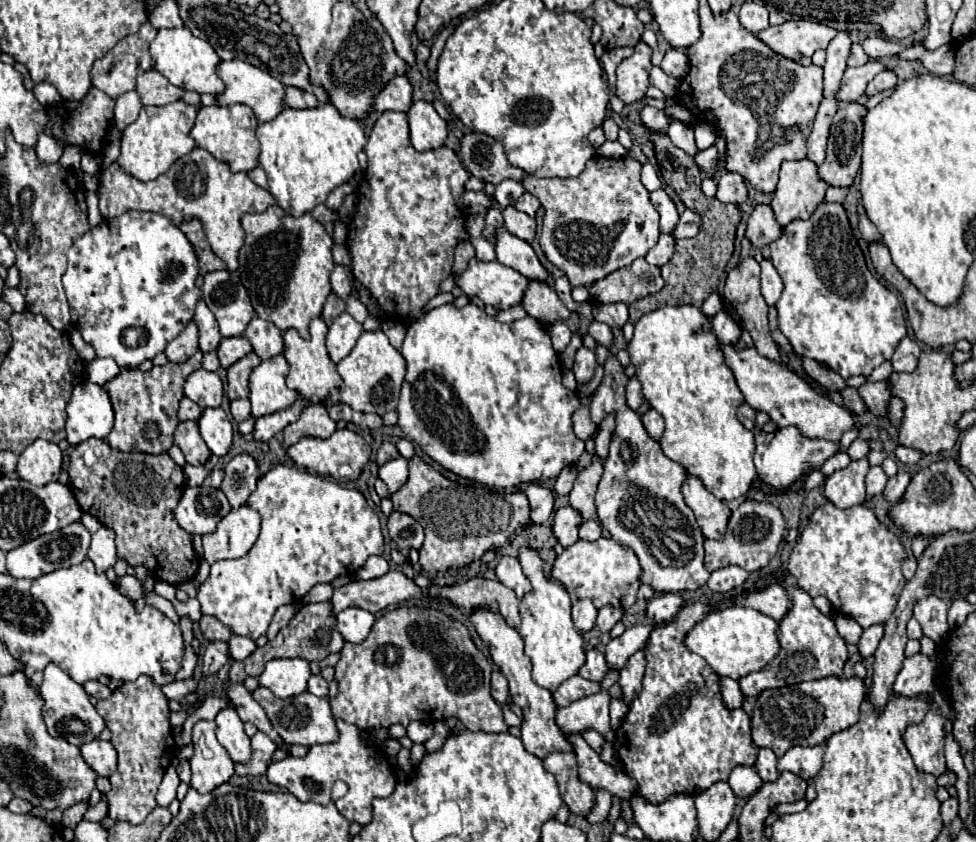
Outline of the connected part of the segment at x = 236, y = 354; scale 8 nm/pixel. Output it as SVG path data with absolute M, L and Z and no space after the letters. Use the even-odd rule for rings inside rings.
M244 336L224 338L222 344L220 344L220 348L218 348L220 366L230 368L234 362L238 362L240 358L244 358L248 352L252 352L252 344Z

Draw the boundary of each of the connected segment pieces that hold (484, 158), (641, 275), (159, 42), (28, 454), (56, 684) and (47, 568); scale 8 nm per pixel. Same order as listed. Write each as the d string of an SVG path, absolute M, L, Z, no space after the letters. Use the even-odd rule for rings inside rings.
M478 132L466 134L462 138L458 156L460 156L464 168L472 176L480 178L482 182L500 184L506 178L520 182L526 176L524 170L512 166L506 160L502 144L494 138L490 138L488 134L478 134Z
M636 258L630 266L624 266L602 280L596 280L590 290L592 304L624 302L632 304L640 298L656 294L664 288L658 266L650 266L644 258Z
M170 28L170 30L158 30L156 38L150 44L150 54L154 58L154 68L174 86L182 90L194 90L198 94L210 92L220 94L224 90L224 82L216 74L216 68L220 64L218 54L214 48L202 40L196 38L188 28Z
M34 440L18 458L18 476L34 486L58 480L62 470L62 450L48 440Z
M48 664L44 670L44 682L38 688L44 698L44 722L48 726L48 732L52 736L60 736L68 740L74 746L82 746L86 742L92 742L100 736L100 732L106 728L102 716L96 712L96 708L90 702L90 696L84 692L84 688L74 682L62 668L56 664Z
M72 522L70 526L66 526L62 530L56 530L52 534L44 534L36 540L30 540L30 542L10 550L6 554L6 568L8 568L8 574L14 576L14 578L34 580L34 578L38 578L42 574L48 574L48 572L54 572L58 568L68 568L68 566L80 564L86 558L88 546L90 546L88 528L82 522Z

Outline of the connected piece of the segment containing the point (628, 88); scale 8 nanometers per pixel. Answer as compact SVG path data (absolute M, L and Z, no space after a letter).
M638 42L634 46L634 54L630 58L624 58L616 70L616 96L622 98L626 104L638 102L644 98L648 86L650 86L650 62L652 48L644 42Z

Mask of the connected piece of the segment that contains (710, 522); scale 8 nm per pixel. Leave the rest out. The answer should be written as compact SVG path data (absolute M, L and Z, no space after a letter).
M688 476L684 480L682 494L684 494L686 504L696 514L696 520L702 528L702 534L706 538L720 540L726 532L726 526L728 526L730 508L724 502L720 502L712 492L708 492L704 488L704 484L700 482L700 478L696 478L696 476Z

